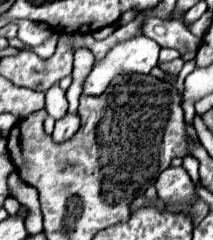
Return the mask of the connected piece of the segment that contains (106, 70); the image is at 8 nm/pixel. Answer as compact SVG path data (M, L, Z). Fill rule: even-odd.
M147 36L113 46L103 60L97 60L81 84L83 96L99 96L119 74L149 74L159 60L159 46Z

